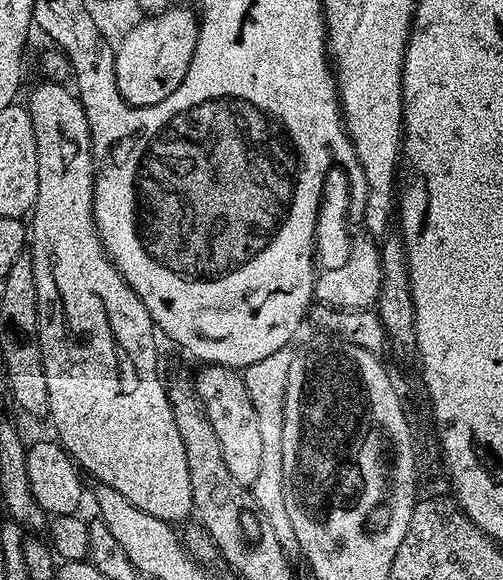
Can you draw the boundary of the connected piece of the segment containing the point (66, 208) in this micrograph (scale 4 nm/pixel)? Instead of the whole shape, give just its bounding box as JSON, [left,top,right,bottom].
[25,81,193,525]

